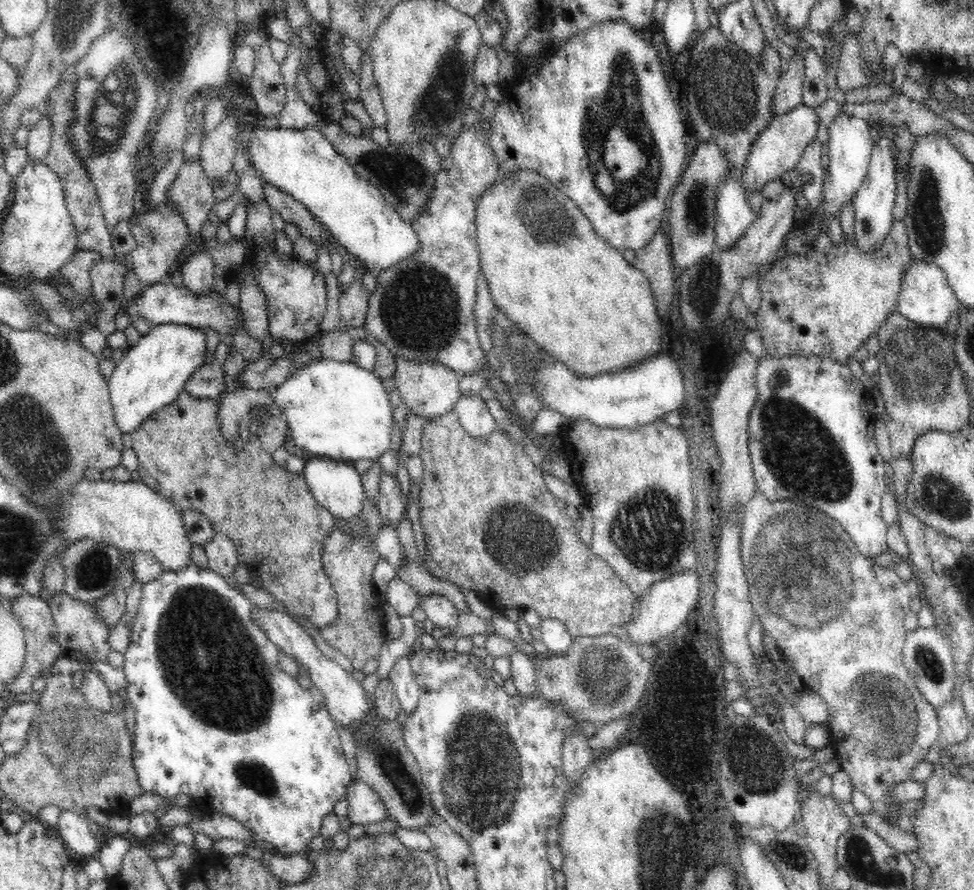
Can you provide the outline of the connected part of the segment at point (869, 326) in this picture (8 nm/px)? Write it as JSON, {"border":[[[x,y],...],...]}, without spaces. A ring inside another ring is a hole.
{"border":[[[893,218],[890,230],[882,244],[872,250],[861,250],[857,247],[855,230],[854,238],[840,242],[839,246],[831,243],[826,254],[810,248],[806,252],[790,252],[783,258],[776,258],[769,267],[760,274],[759,293],[760,308],[755,314],[757,331],[762,335],[765,356],[782,358],[794,354],[815,354],[829,356],[840,363],[852,359],[854,351],[861,346],[874,332],[886,322],[890,312],[898,308],[898,293],[907,268],[914,262],[908,246],[908,235],[905,222]]]}

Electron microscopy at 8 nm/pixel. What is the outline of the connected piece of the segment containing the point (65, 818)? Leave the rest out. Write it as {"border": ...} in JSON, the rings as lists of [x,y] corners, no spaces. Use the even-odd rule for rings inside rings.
{"border":[[[70,810],[61,811],[56,833],[66,844],[72,857],[77,861],[97,856],[102,847],[92,830],[88,827],[91,819]]]}

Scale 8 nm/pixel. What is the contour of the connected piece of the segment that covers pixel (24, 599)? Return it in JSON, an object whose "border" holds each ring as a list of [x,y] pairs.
{"border":[[[30,594],[17,596],[12,600],[11,611],[24,631],[26,641],[25,661],[19,676],[11,684],[4,686],[2,696],[10,694],[10,692],[16,692],[17,694],[31,693],[33,680],[40,677],[41,671],[44,671],[46,666],[50,666],[62,652],[56,636],[55,620],[47,599]]]}

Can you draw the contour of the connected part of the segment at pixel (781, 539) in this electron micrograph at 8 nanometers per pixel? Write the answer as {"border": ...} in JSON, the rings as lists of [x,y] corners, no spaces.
{"border":[[[756,490],[754,496],[751,496],[750,500],[745,504],[743,522],[741,555],[743,569],[749,584],[749,592],[751,593],[754,614],[760,616],[760,622],[777,642],[780,651],[794,662],[793,668],[802,677],[805,690],[814,691],[824,699],[828,709],[829,744],[835,750],[841,769],[850,775],[855,788],[870,798],[874,813],[885,817],[889,822],[896,822],[897,818],[904,812],[903,806],[894,807],[894,805],[886,803],[886,794],[888,794],[888,789],[886,788],[890,788],[892,784],[906,781],[910,776],[910,770],[914,768],[914,764],[924,761],[926,752],[932,746],[935,746],[935,741],[940,738],[937,710],[918,690],[916,681],[910,677],[910,673],[908,673],[908,669],[904,666],[902,660],[902,646],[904,638],[908,634],[905,627],[906,613],[912,610],[912,600],[923,600],[923,584],[919,581],[918,574],[913,573],[908,581],[900,580],[892,569],[878,564],[875,557],[864,556],[837,520],[797,500],[790,500],[789,498],[768,500],[762,492]]]}

